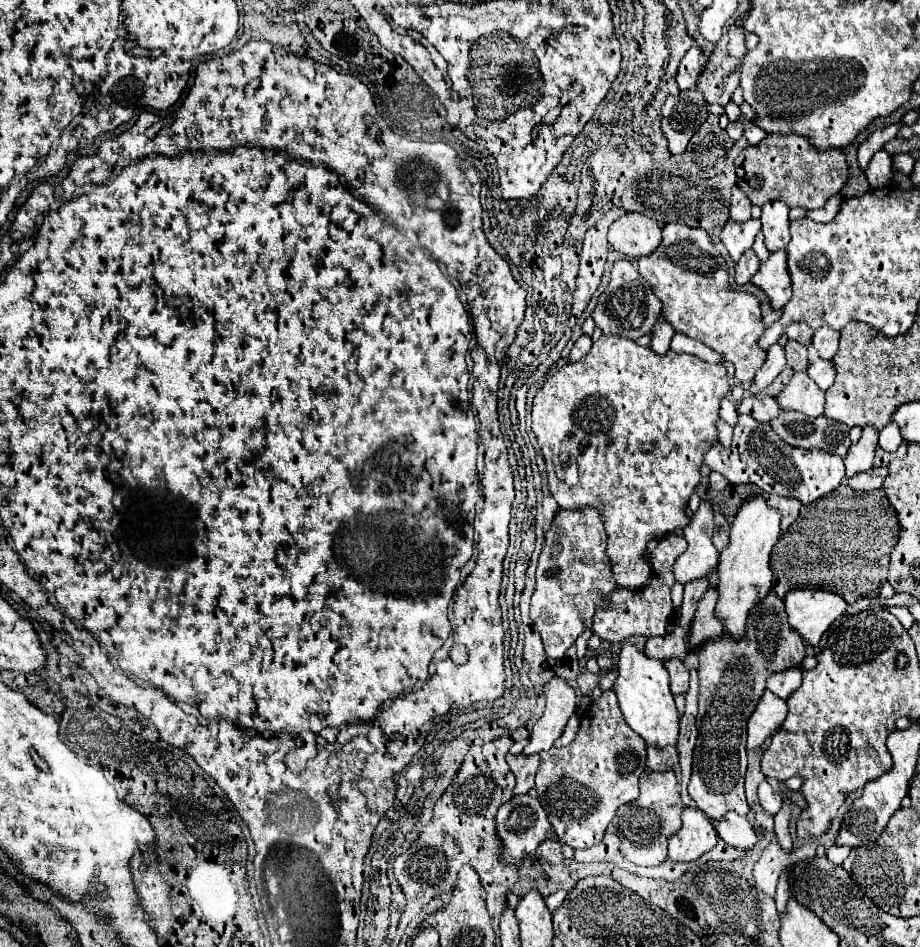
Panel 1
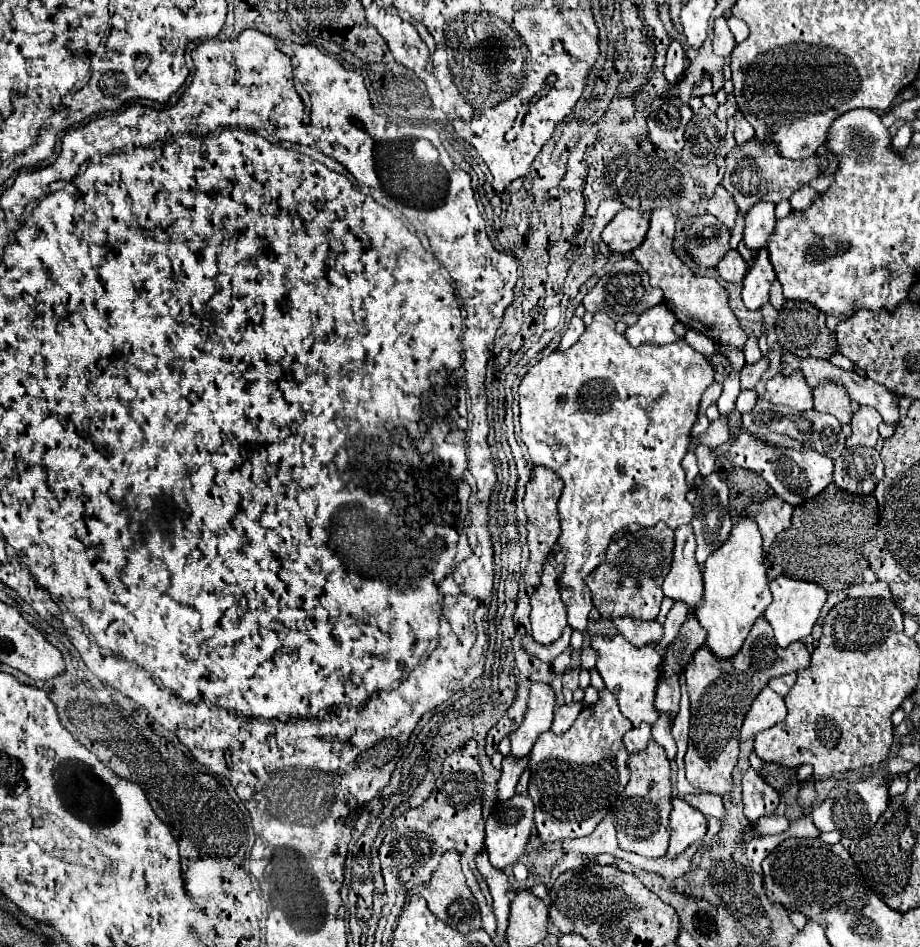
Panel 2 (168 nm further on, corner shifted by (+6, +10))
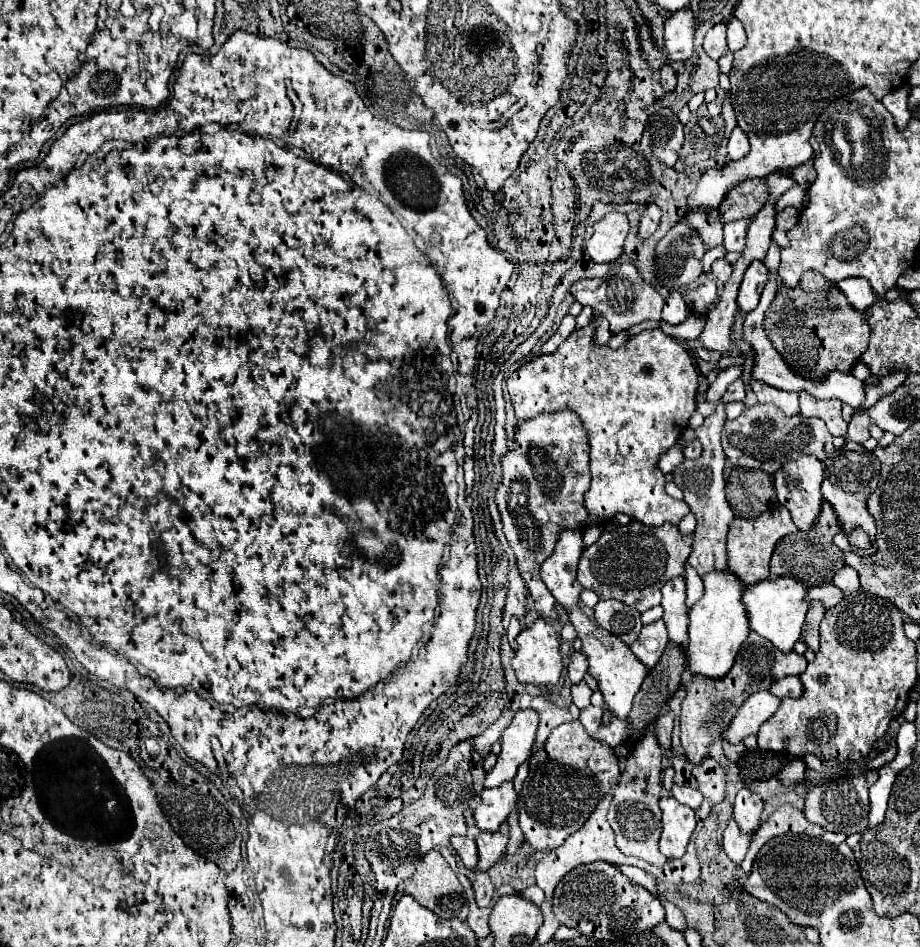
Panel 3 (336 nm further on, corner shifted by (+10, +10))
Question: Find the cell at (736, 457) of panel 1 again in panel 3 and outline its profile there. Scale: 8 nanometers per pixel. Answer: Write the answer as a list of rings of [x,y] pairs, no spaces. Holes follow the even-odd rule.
[[[803,455],[797,461],[787,463],[781,471],[775,475],[775,491],[777,491],[777,501],[789,509],[793,521],[801,531],[811,531],[815,527],[815,521],[821,511],[821,481],[823,481],[823,463],[817,461],[811,455]]]

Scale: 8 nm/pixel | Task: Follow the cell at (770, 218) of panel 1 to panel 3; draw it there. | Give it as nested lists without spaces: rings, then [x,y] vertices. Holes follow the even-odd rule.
[[[741,219],[741,221],[733,221],[733,223],[727,223],[723,227],[723,247],[725,251],[743,251],[745,249],[745,233],[747,233],[747,227],[749,227],[749,219]]]

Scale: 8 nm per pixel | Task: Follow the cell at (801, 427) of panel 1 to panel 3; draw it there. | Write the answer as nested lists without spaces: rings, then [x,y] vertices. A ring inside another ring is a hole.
[[[755,405],[745,409],[737,419],[727,421],[721,431],[723,453],[735,467],[761,469],[767,473],[775,473],[785,463],[801,455],[813,455],[819,461],[825,461],[835,451],[831,441],[833,437],[821,419],[807,419],[799,415],[785,417],[775,405]]]

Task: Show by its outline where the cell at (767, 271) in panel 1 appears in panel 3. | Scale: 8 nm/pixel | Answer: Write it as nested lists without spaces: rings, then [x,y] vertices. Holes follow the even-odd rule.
[[[753,261],[745,271],[745,277],[739,287],[739,295],[737,295],[739,311],[749,313],[757,307],[765,281],[767,281],[767,267],[763,265],[763,261]]]

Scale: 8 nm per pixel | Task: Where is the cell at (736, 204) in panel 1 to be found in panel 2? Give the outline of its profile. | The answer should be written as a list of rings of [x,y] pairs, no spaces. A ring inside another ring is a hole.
[[[719,185],[715,189],[715,195],[709,199],[707,213],[715,215],[723,225],[733,229],[735,219],[737,219],[737,207],[733,205],[733,197],[729,197],[729,191],[723,185]]]

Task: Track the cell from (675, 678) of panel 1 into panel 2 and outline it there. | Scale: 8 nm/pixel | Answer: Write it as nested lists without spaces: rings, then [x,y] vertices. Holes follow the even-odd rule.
[[[661,677],[657,685],[657,699],[655,707],[661,713],[671,713],[671,717],[677,715],[679,709],[679,677]]]

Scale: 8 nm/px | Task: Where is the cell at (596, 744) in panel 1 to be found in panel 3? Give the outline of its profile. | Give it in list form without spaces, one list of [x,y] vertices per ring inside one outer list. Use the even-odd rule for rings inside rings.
[[[569,721],[555,727],[547,743],[529,759],[529,777],[517,797],[519,827],[525,841],[537,851],[563,845],[571,833],[581,829],[599,799],[613,789],[617,775],[619,761],[609,745],[589,737],[581,721]]]

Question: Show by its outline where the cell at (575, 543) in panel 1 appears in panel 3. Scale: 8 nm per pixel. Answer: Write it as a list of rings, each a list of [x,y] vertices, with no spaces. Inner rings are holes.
[[[541,617],[533,623],[533,627],[519,633],[517,649],[511,659],[511,667],[521,683],[529,683],[529,685],[537,685],[537,687],[551,687],[551,685],[559,683],[563,661],[561,661],[561,653],[559,653],[557,631],[551,621]]]

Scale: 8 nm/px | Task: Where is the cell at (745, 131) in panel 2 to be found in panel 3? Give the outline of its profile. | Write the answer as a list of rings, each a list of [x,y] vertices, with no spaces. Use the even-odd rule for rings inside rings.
[[[735,127],[735,131],[729,137],[729,157],[731,159],[741,159],[749,153],[749,141],[747,135],[741,131],[741,127]]]

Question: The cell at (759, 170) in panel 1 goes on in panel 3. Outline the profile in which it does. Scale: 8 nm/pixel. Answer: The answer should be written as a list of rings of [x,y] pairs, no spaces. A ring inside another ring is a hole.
[[[753,179],[737,185],[729,191],[723,205],[719,207],[721,223],[731,223],[737,219],[749,219],[753,217],[763,205],[767,195],[767,183],[765,179]]]

